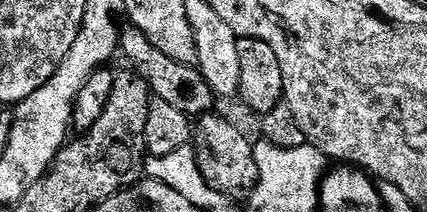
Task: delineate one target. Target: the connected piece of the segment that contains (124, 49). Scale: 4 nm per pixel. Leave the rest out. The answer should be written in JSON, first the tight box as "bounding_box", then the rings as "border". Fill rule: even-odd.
{"bounding_box":[119,25,217,117],"border":[[[130,25],[124,26],[119,32],[119,51],[131,62],[128,63],[130,70],[147,82],[154,98],[169,101],[169,105],[173,105],[173,109],[181,109],[181,113],[185,113],[188,117],[209,115],[216,110],[217,97],[213,93],[213,89],[209,89],[198,66],[178,63],[173,61],[173,57],[165,57],[165,53],[161,53],[161,49],[157,49],[157,45],[150,43],[145,37],[145,33],[141,33],[141,29]]]}

